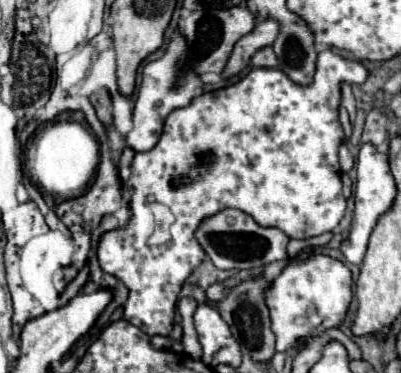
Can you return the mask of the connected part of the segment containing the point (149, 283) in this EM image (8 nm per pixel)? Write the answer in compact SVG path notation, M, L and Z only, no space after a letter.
M326 48L318 52L316 74L308 86L292 82L280 68L254 68L240 82L196 96L190 106L178 108L166 118L158 144L148 152L136 152L128 186L132 206L160 202L172 210L176 220L170 226L170 240L166 244L150 244L150 234L138 234L134 226L128 224L102 234L96 250L100 268L128 288L124 318L130 324L150 336L170 334L182 284L206 258L194 238L194 230L210 214L224 208L238 208L262 226L280 228L288 238L310 238L332 232L338 226L346 210L338 166L338 146L344 142L344 130L338 120L340 88L344 82L364 84L366 78L368 68L362 62L342 58Z

